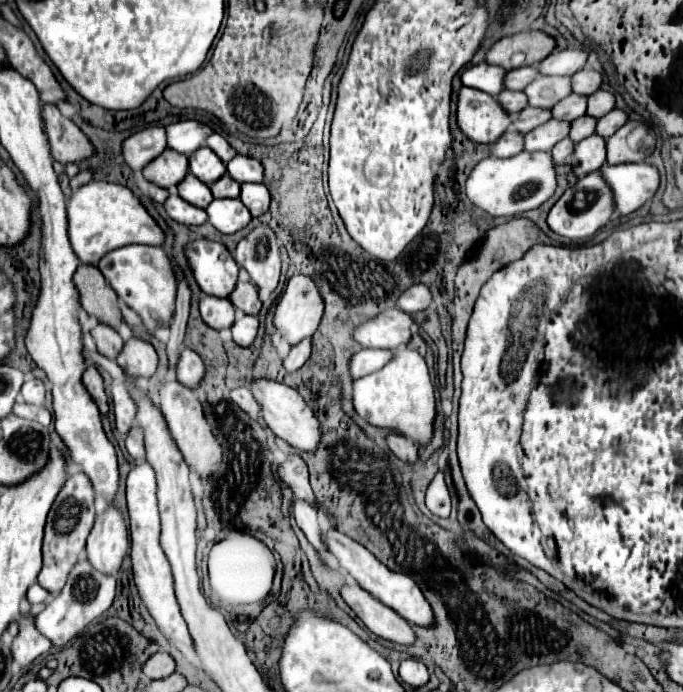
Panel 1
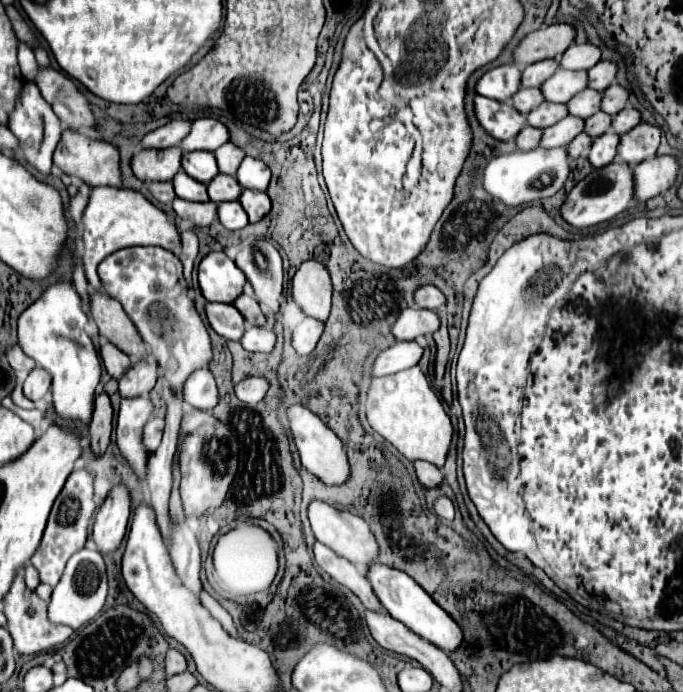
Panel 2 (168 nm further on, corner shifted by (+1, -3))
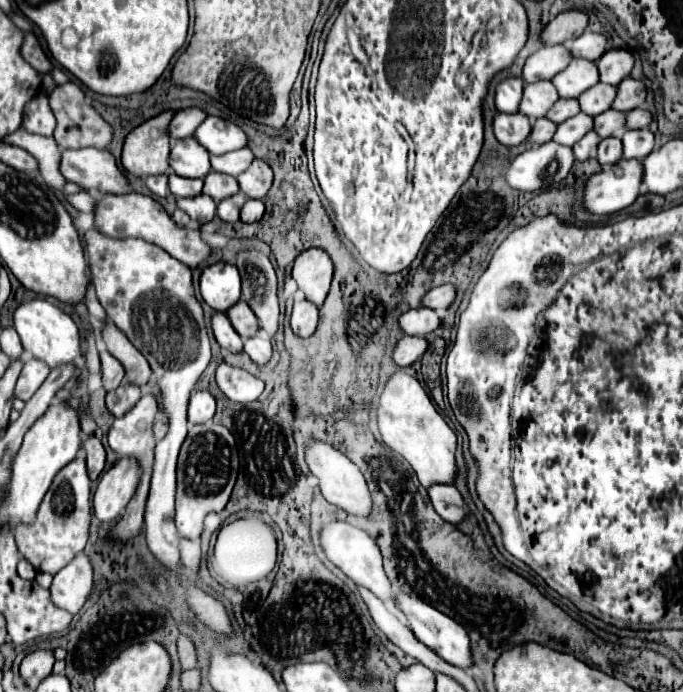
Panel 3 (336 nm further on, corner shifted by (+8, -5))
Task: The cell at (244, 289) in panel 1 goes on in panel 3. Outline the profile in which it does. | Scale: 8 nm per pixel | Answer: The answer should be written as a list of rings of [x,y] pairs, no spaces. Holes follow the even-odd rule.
[[[245,301],[235,303],[227,311],[227,315],[229,315],[231,325],[235,325],[235,329],[237,329],[237,333],[241,337],[253,337],[257,333],[257,317],[255,317],[255,313],[249,309],[249,305]]]

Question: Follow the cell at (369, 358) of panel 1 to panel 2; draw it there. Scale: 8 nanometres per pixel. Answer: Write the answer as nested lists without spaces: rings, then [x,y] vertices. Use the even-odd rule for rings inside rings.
[[[396,341],[392,347],[388,347],[378,355],[372,373],[374,377],[380,377],[380,375],[390,375],[408,367],[414,367],[420,361],[422,353],[424,349],[416,341],[408,341],[408,343]]]

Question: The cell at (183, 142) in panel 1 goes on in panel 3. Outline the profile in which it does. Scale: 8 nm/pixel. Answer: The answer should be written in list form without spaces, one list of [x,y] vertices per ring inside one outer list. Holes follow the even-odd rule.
[[[207,117],[197,127],[193,137],[197,139],[199,145],[203,145],[213,155],[223,155],[247,145],[245,133],[237,125],[223,121],[219,117]]]

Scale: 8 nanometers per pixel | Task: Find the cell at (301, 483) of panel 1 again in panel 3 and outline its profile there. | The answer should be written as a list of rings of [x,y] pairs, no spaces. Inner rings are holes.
[[[333,521],[333,523],[327,523],[319,531],[319,541],[321,541],[321,549],[327,555],[327,559],[335,567],[339,567],[351,581],[355,581],[361,587],[371,589],[377,597],[381,597],[387,603],[395,599],[395,591],[391,589],[391,583],[381,565],[381,551],[377,547],[377,543],[363,529],[349,525],[345,521]]]

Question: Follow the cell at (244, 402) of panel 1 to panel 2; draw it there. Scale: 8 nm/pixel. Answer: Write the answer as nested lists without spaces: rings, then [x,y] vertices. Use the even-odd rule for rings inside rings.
[[[246,377],[234,385],[234,391],[236,391],[236,397],[246,405],[256,405],[264,399],[268,387],[270,385],[264,377]]]

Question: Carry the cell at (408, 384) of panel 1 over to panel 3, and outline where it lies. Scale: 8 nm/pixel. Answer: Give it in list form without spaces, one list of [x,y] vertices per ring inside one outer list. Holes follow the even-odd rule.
[[[397,371],[387,379],[377,405],[377,427],[383,443],[391,447],[395,453],[399,453],[415,469],[423,487],[429,487],[431,483],[453,483],[457,473],[457,437],[451,431],[451,427],[443,421],[443,417],[437,413],[429,395],[415,377]]]

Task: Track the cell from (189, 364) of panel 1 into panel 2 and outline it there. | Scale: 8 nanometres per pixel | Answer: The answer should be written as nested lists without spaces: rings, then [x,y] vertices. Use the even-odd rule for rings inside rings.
[[[198,369],[184,383],[182,397],[188,405],[200,411],[212,411],[218,403],[218,387],[208,369]]]

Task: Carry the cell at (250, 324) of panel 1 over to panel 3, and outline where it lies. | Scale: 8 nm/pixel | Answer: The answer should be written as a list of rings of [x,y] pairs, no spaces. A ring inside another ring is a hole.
[[[249,337],[245,339],[245,347],[243,351],[259,365],[267,363],[271,359],[271,341],[269,339],[261,339],[261,337]]]

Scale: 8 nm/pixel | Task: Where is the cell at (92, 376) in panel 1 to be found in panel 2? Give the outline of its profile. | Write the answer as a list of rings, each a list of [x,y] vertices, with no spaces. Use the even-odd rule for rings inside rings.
[[[106,393],[96,395],[94,415],[90,421],[90,447],[96,457],[104,455],[112,433],[112,405]]]

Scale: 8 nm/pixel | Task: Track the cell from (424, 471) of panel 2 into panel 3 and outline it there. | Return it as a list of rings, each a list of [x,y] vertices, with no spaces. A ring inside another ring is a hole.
[[[431,485],[427,489],[429,499],[435,507],[435,511],[449,523],[459,523],[465,515],[463,511],[463,497],[459,495],[459,491],[453,485]]]

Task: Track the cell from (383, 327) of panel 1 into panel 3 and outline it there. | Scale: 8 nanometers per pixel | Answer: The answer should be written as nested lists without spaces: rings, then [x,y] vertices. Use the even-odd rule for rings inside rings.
[[[419,307],[419,309],[409,309],[399,317],[399,329],[403,331],[403,335],[417,335],[417,337],[425,337],[431,331],[435,331],[439,327],[439,317],[435,315],[435,311],[427,309],[427,307]]]

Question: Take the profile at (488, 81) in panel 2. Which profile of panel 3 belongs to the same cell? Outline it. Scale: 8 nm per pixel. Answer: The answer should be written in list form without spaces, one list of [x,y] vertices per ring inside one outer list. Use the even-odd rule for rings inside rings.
[[[507,77],[495,85],[495,107],[497,111],[515,113],[521,101],[523,81],[521,77]]]

